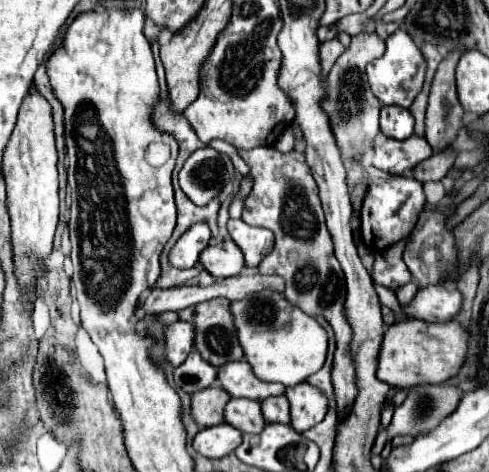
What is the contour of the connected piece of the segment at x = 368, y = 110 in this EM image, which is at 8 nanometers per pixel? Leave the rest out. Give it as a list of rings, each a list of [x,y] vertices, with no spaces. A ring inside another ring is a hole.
[[[357,34],[353,36],[351,46],[337,58],[335,66],[327,76],[327,88],[325,88],[325,98],[321,102],[321,108],[329,118],[335,144],[341,150],[345,160],[365,156],[373,148],[373,142],[379,134],[381,102],[371,92],[365,68],[369,62],[381,58],[383,52],[385,52],[385,42],[377,34]]]

